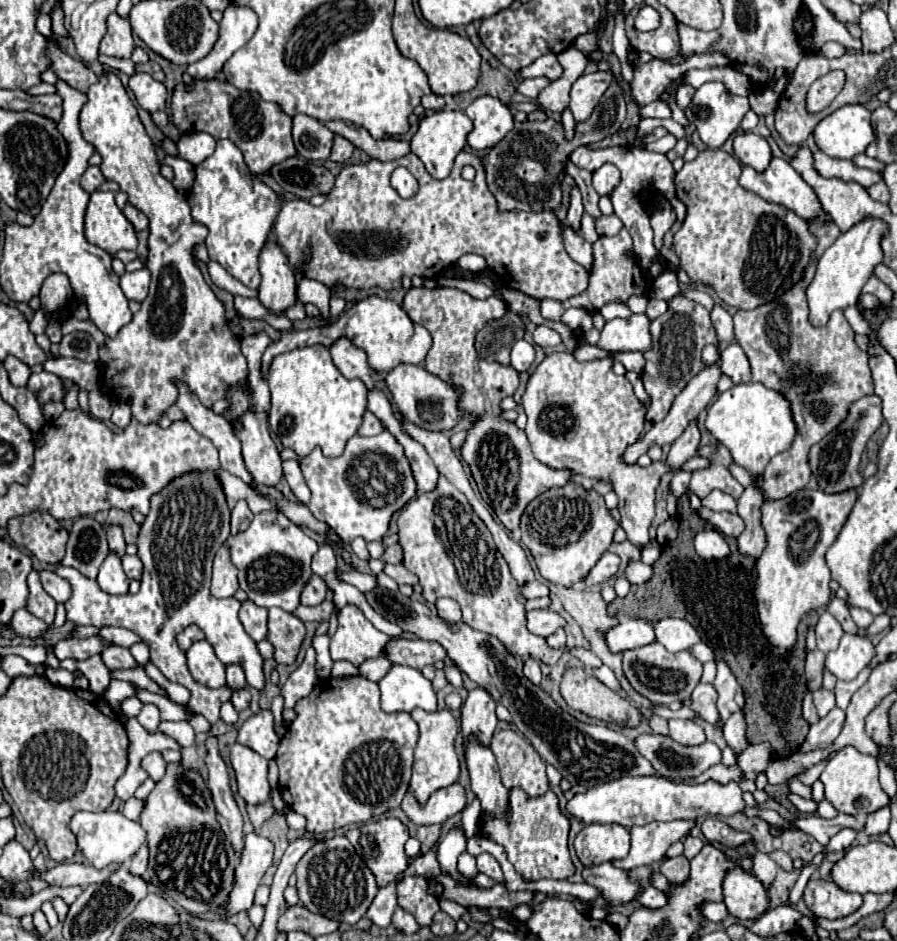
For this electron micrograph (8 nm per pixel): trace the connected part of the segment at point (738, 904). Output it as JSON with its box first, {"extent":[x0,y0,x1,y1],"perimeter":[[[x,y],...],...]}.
{"extent":[723,868,771,920],"perimeter":[[[741,868],[727,872],[723,880],[723,896],[729,914],[739,920],[757,920],[769,910],[771,904],[765,886]]]}

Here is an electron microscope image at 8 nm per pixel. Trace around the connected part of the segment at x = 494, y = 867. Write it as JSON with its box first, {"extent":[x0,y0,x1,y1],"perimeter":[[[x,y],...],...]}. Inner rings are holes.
{"extent":[477,854,501,883],"perimeter":[[[479,854],[477,856],[477,868],[479,868],[479,872],[493,878],[496,883],[501,883],[501,867],[491,854]]]}

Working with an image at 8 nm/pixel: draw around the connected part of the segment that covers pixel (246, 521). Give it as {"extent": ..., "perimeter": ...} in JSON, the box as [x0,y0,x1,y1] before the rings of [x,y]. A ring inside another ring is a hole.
{"extent":[231,500,253,536],"perimeter":[[[239,500],[237,506],[231,510],[231,536],[245,532],[253,520],[253,512],[249,510],[245,500]]]}

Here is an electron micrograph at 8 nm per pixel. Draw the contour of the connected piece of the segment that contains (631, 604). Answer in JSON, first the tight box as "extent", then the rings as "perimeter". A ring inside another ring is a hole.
{"extent":[607,494,819,758],"perimeter":[[[687,494],[679,498],[677,516],[681,520],[681,538],[685,538],[683,554],[679,552],[679,544],[667,542],[661,558],[653,564],[651,580],[645,584],[631,584],[625,598],[615,598],[607,606],[607,614],[617,618],[647,618],[651,622],[659,622],[663,618],[683,618],[693,624],[693,628],[701,634],[701,640],[715,652],[715,658],[729,664],[739,686],[743,688],[747,740],[751,744],[769,742],[773,758],[787,758],[801,748],[809,732],[809,724],[801,714],[801,702],[807,694],[805,638],[807,628],[815,624],[819,614],[809,614],[801,620],[797,646],[793,648],[791,656],[767,668],[767,642],[759,632],[759,620],[755,620],[755,596],[751,592],[751,584],[755,580],[753,558],[741,556],[735,544],[731,544],[731,554],[721,562],[703,560],[693,548],[693,538],[705,528],[705,522],[699,520],[697,512],[689,506]]]}

